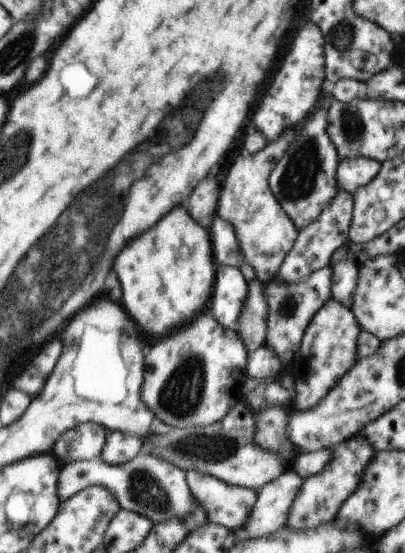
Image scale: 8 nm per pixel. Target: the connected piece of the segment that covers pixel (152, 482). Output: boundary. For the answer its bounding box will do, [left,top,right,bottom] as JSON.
[57,445,195,524]

